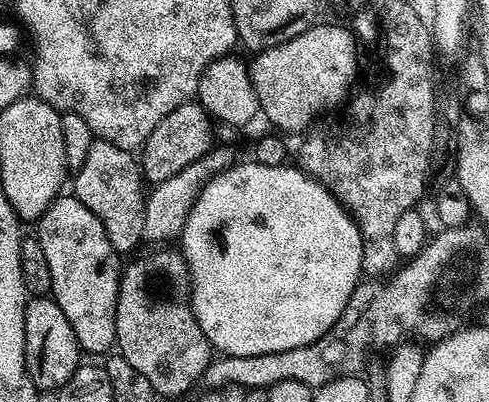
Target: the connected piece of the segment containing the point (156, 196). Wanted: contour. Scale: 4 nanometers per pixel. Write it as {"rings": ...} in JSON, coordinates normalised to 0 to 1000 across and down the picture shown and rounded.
{"rings":[[[460,358],[438,361],[436,371],[421,378],[413,393],[399,398],[399,408],[382,408],[382,418],[374,418],[374,428],[358,428],[358,438],[350,438],[350,448],[323,453],[303,475],[292,527],[292,587],[299,604],[354,607],[368,595],[374,567],[382,557],[387,520],[399,507],[399,498],[421,453],[436,435],[452,433],[479,410],[481,393],[466,371],[470,366]]]}

